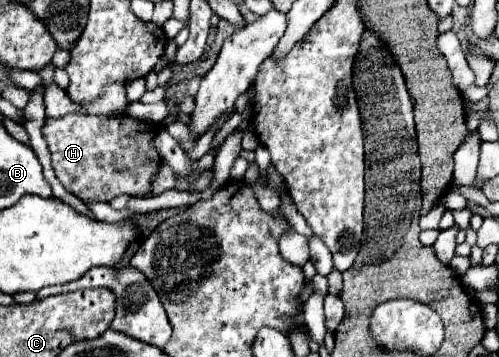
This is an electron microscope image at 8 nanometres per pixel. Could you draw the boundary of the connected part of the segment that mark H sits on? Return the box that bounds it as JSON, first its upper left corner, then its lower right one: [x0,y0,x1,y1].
[43,112,159,202]

